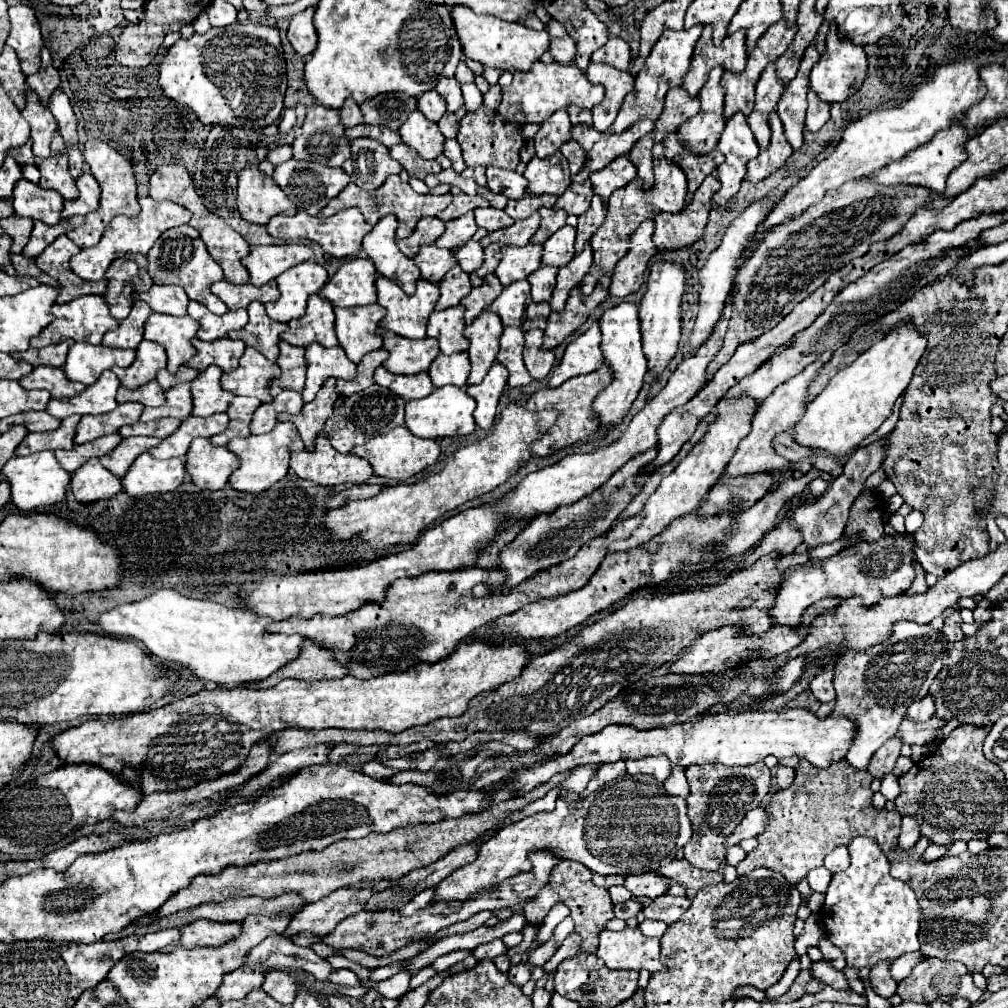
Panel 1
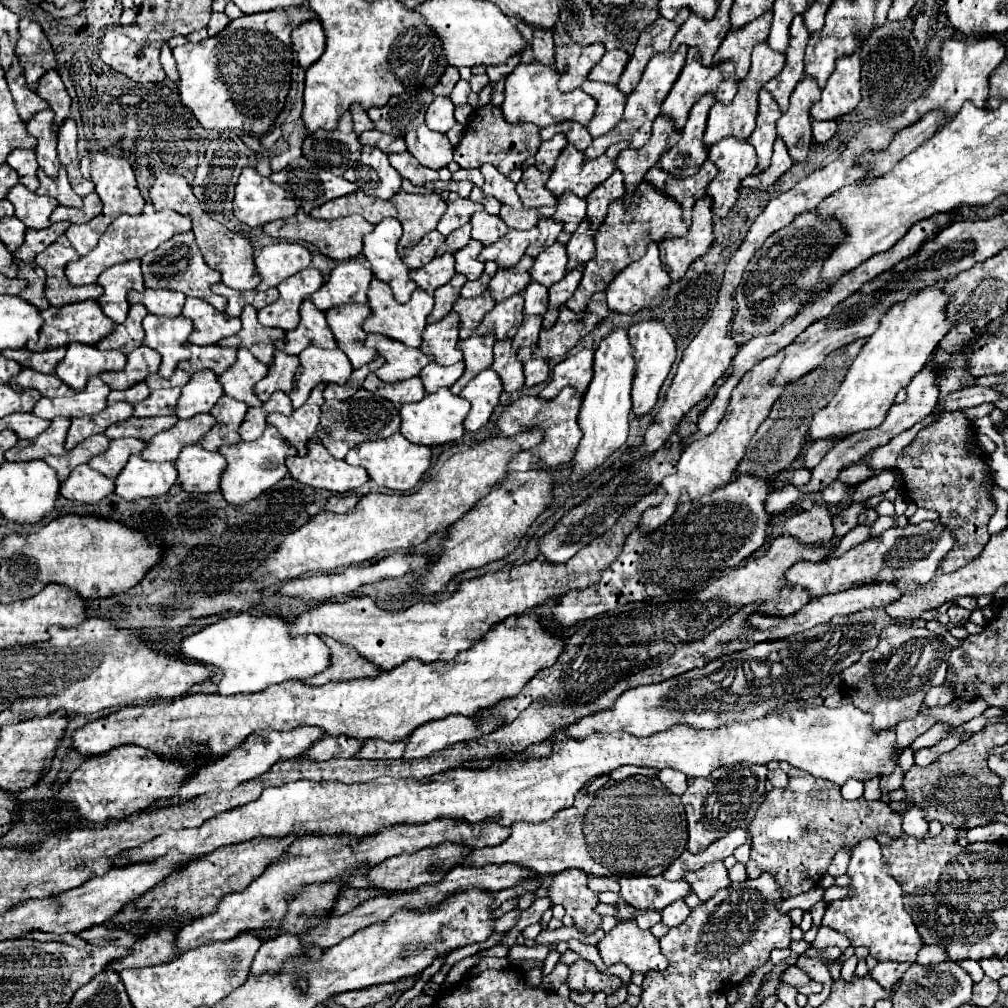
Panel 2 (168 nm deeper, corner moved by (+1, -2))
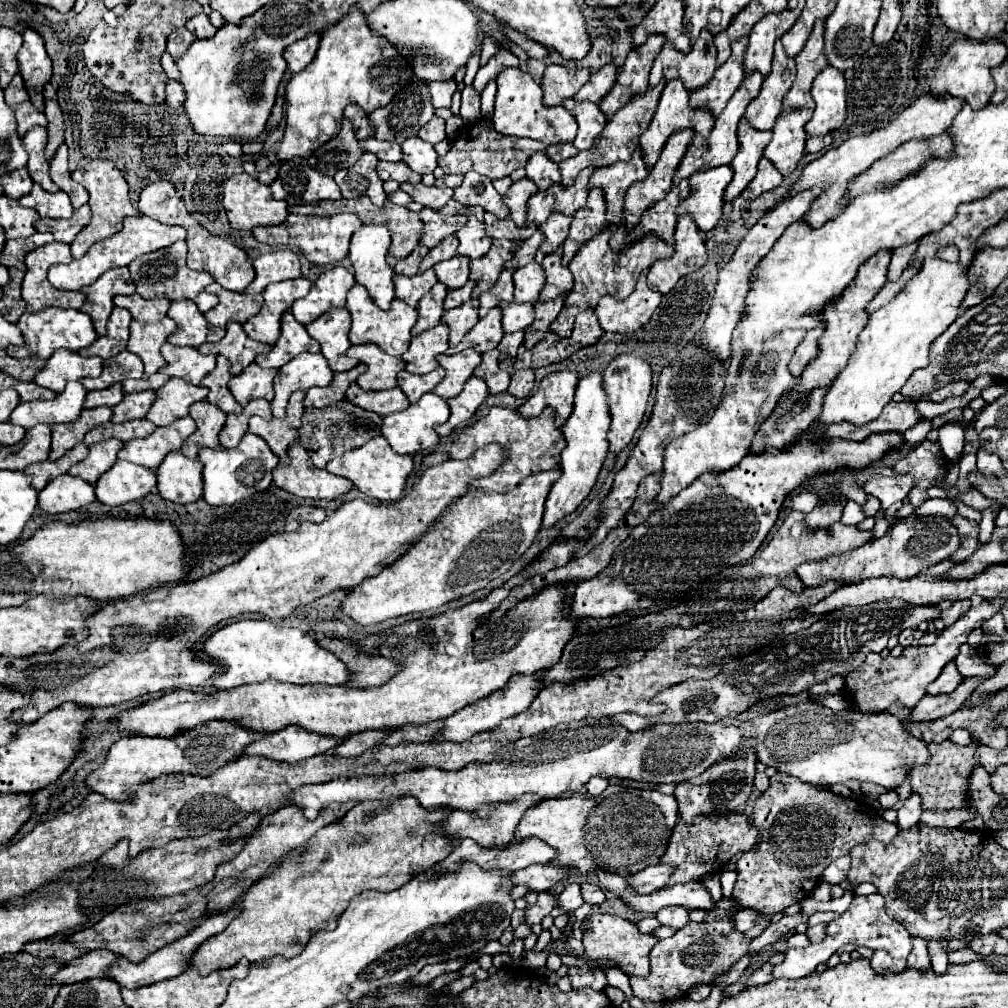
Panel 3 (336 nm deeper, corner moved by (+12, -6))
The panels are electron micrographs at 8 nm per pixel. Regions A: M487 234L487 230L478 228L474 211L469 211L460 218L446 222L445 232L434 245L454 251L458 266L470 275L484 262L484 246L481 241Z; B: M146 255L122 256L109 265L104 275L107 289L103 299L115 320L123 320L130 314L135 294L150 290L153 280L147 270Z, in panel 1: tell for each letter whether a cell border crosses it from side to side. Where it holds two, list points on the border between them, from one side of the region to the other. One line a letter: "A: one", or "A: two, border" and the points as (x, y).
A: two, border (478, 228), (469, 239), (453, 250)
B: one

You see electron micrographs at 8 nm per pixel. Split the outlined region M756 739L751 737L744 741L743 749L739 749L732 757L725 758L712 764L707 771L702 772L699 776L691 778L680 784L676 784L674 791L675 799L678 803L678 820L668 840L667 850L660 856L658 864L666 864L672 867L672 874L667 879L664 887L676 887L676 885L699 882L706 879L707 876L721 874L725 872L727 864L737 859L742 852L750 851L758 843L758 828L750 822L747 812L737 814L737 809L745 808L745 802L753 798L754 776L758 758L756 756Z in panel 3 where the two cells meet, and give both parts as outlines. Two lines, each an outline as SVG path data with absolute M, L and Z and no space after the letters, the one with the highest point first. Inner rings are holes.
M751 737L744 741L743 749L739 749L732 757L725 758L712 764L707 771L699 776L691 778L680 784L676 784L674 791L675 799L678 803L678 818L686 823L692 823L697 816L726 816L736 813L737 809L745 808L745 802L753 798L754 776L758 758L756 756L756 739Z
M747 812L726 816L697 816L692 823L678 818L667 850L660 856L658 864L672 867L672 874L664 887L699 882L707 876L725 872L727 864L737 859L742 852L750 851L758 843L758 828L750 822Z

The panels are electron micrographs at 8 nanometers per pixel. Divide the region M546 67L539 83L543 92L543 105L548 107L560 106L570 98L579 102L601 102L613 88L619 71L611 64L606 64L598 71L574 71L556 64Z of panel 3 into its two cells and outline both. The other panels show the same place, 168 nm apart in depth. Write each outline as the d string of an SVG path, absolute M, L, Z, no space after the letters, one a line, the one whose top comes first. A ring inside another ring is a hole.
M550 64L539 81L543 92L543 105L560 106L564 100L575 96L576 92L589 81L590 71L574 71L564 66Z
M606 64L598 71L590 71L589 81L576 92L573 99L579 102L601 102L604 96L613 88L618 71L619 69L611 64Z

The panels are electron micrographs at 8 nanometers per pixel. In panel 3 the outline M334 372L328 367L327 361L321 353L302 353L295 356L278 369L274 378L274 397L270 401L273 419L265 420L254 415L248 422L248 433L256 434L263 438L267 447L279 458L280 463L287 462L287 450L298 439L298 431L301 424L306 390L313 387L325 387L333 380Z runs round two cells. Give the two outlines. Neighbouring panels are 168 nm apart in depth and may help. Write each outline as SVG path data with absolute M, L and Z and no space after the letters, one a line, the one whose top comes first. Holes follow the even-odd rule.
M302 353L278 369L274 378L274 397L270 408L274 418L283 418L289 397L295 391L325 387L333 380L334 372L321 353Z
M295 391L289 397L286 414L283 418L265 420L254 415L248 422L248 433L256 434L263 438L267 447L279 458L280 463L287 462L287 450L298 439L306 391Z

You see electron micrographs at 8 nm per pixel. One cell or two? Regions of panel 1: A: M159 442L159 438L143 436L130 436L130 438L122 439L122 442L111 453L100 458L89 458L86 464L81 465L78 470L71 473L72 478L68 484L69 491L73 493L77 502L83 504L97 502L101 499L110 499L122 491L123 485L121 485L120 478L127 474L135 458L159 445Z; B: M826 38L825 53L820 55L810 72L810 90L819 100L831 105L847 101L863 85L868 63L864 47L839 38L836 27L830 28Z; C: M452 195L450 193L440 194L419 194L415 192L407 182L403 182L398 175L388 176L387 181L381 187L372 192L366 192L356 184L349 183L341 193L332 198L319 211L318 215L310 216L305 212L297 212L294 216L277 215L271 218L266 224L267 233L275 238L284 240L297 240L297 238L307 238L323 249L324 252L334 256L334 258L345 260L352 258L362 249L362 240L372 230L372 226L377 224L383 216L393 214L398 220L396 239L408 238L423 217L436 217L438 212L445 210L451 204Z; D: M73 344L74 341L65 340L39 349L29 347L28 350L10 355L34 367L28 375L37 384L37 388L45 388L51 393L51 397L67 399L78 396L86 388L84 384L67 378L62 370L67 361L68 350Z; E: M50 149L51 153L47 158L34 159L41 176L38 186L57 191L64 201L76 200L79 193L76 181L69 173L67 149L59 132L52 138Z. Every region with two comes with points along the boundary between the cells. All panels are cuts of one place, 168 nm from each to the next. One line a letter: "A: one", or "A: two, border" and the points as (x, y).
A: two, border (99, 458), (98, 460), (119, 478)
B: one
C: two, border (317, 216), (327, 217), (341, 209), (354, 206), (360, 211), (371, 227)
D: two, border (34, 367), (42, 364), (61, 368)
E: one

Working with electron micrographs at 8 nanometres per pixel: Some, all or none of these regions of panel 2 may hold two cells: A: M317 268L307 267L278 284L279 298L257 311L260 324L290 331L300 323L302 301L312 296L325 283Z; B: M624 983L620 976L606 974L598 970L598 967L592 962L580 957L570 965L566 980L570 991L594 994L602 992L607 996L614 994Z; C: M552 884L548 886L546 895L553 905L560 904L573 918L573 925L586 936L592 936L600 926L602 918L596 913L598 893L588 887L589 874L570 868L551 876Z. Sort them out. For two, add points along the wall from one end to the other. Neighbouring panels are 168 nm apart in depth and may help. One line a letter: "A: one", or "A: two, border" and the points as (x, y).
A: one
B: one
C: one

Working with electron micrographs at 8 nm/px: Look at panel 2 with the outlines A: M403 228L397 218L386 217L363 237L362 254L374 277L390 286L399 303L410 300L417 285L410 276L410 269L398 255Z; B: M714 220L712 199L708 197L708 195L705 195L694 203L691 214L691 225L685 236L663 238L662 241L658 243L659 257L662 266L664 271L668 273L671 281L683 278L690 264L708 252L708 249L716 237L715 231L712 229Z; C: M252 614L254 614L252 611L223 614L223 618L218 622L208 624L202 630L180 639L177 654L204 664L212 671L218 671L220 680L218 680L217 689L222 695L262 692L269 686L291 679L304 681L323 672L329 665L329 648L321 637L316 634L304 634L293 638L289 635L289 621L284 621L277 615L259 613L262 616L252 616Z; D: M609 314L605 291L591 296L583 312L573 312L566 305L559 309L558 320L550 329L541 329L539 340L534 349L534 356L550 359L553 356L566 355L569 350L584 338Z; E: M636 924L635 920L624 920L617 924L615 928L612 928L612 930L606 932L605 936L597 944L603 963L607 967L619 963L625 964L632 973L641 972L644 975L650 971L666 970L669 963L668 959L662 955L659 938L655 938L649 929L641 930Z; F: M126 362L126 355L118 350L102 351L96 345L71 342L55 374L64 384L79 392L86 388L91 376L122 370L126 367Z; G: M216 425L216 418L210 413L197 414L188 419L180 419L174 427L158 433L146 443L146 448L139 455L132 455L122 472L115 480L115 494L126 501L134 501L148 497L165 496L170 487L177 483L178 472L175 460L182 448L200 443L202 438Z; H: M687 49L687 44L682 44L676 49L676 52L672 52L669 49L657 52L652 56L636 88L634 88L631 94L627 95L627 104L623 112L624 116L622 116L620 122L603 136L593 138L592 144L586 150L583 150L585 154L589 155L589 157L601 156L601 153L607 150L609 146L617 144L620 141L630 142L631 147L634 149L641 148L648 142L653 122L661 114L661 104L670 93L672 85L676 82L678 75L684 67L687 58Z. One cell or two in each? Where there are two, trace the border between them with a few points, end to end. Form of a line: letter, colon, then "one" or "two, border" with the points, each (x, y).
A: one
B: one
C: one
D: one
E: one
F: one
G: two, border (139, 454), (142, 458), (150, 461), (166, 460), (174, 462)
H: one

